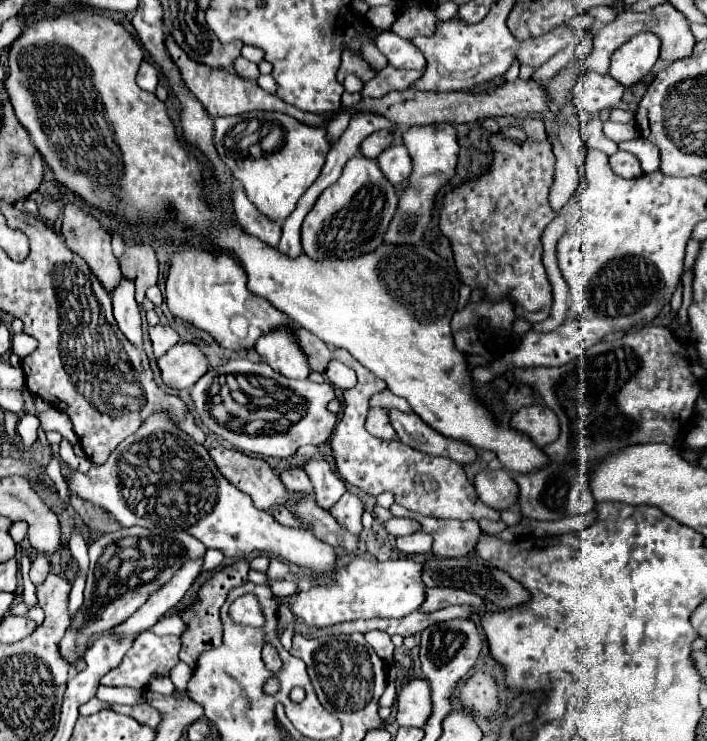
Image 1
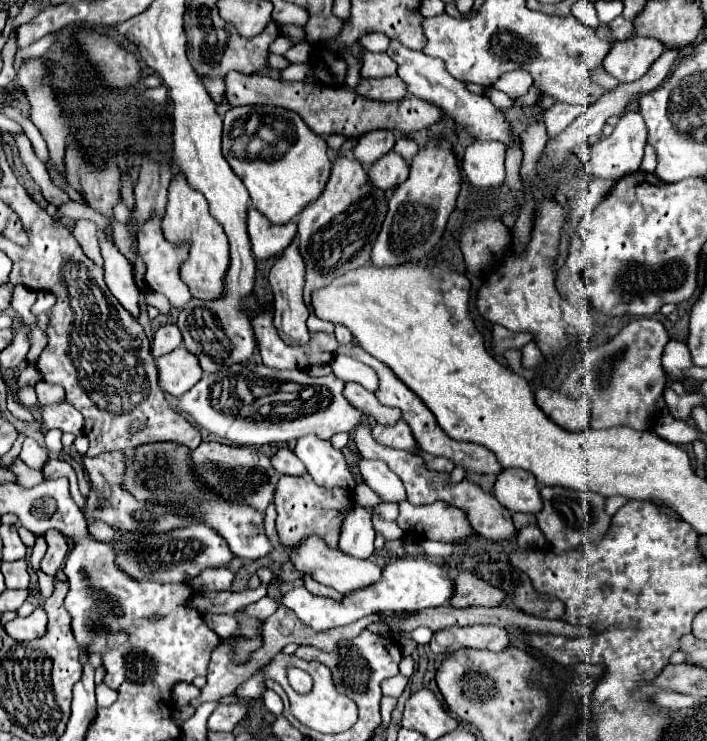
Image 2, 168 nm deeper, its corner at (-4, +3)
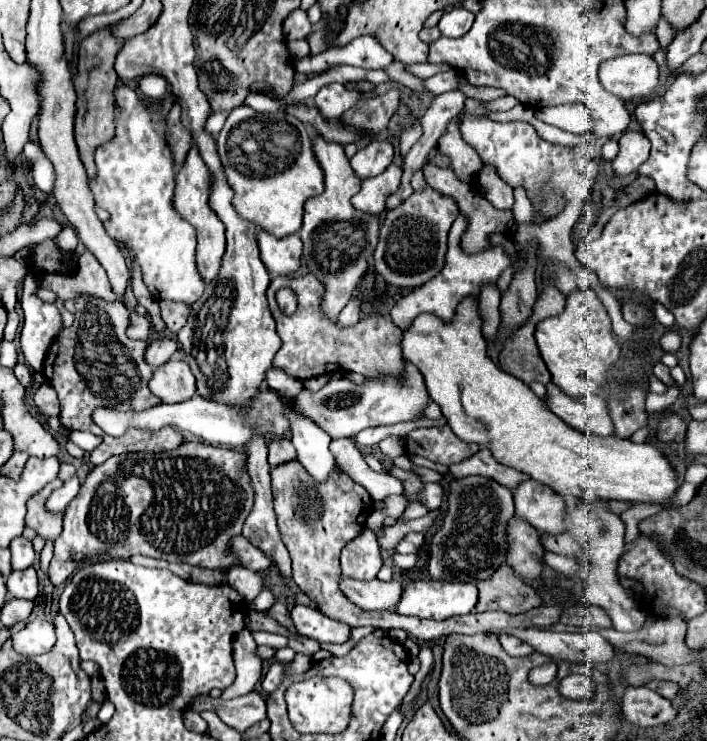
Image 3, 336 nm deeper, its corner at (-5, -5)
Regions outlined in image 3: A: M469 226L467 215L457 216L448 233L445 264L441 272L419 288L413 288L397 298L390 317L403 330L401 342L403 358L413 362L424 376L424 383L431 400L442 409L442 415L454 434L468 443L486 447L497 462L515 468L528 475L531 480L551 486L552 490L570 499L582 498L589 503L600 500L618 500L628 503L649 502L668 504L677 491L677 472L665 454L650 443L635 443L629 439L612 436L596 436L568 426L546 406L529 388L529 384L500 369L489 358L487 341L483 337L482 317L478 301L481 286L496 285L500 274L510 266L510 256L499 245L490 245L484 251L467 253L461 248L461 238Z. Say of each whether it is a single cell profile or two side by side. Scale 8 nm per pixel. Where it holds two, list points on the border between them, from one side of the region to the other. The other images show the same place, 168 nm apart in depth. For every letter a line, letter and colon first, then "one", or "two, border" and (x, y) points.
A: two, border (475, 299), (466, 297), (448, 322), (425, 312), (403, 331)

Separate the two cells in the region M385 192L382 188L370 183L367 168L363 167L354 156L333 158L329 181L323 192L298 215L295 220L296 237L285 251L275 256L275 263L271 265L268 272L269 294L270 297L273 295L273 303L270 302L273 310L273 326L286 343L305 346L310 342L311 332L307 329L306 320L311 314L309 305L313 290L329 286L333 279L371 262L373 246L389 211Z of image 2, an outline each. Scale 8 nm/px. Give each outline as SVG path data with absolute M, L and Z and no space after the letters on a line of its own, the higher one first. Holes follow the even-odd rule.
M354 156L333 158L329 181L327 181L323 192L317 199L310 202L295 220L299 251L306 265L304 287L306 305L310 305L313 290L329 286L333 279L346 274L349 270L354 270L371 262L373 246L379 237L383 221L389 211L385 192L382 188L370 183L367 168L363 167Z
M298 237L290 242L289 246L280 255L275 256L275 263L271 265L268 272L268 283L270 297L273 295L273 326L278 335L294 346L305 346L310 342L310 330L307 329L306 320L311 314L310 307L304 302L304 287L306 265L299 251Z

